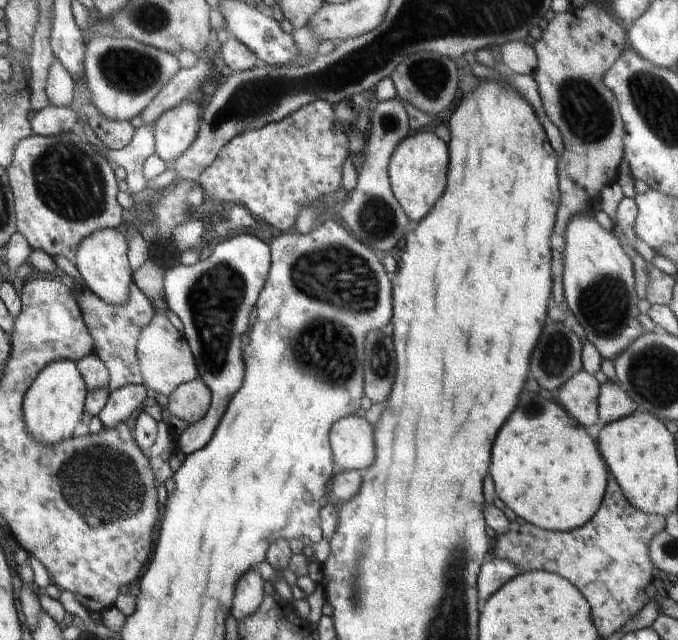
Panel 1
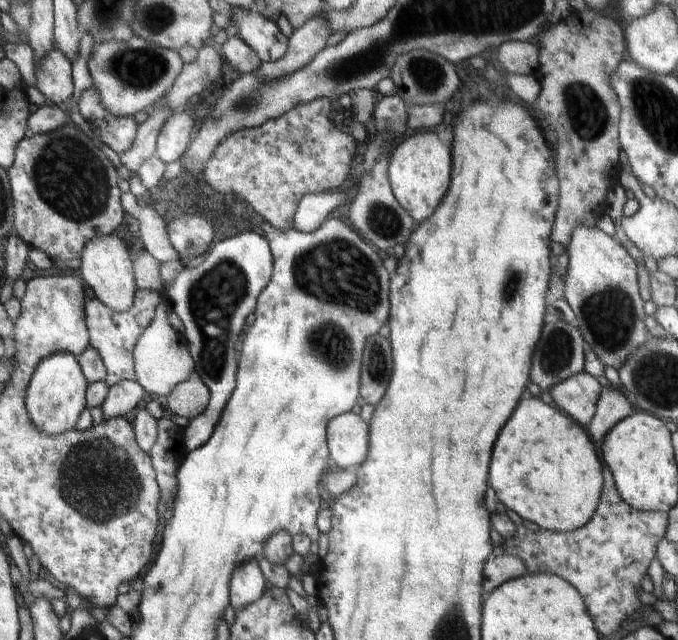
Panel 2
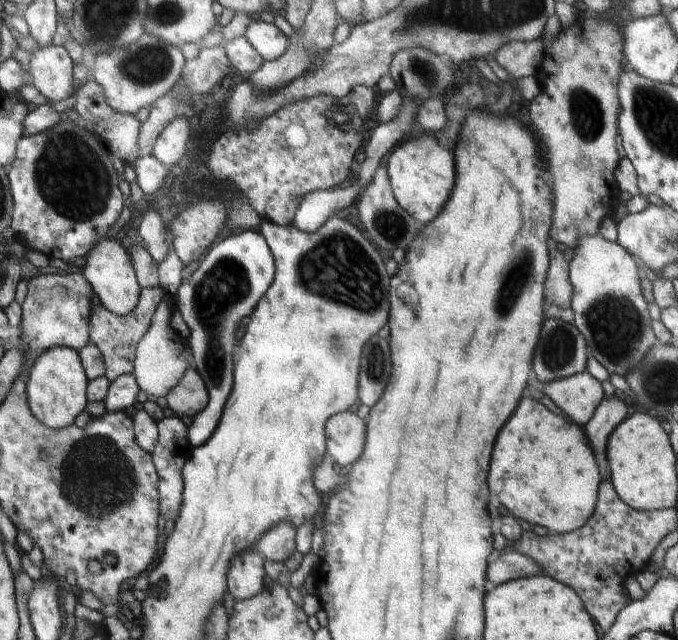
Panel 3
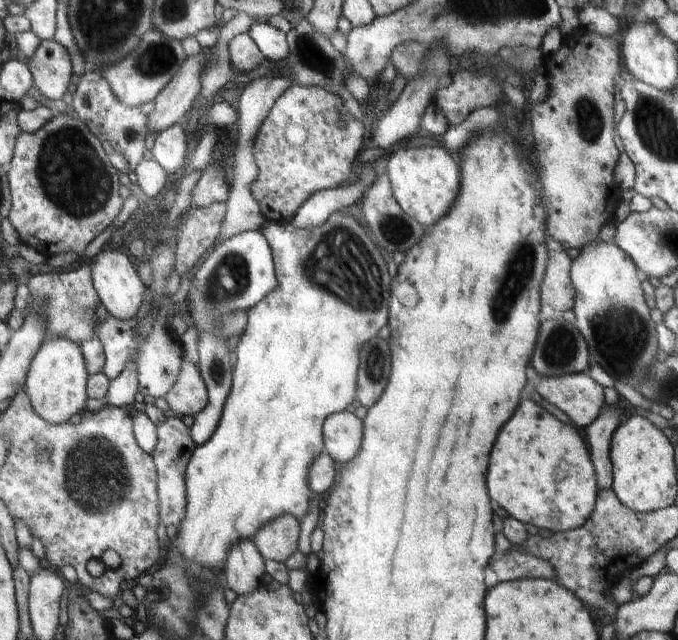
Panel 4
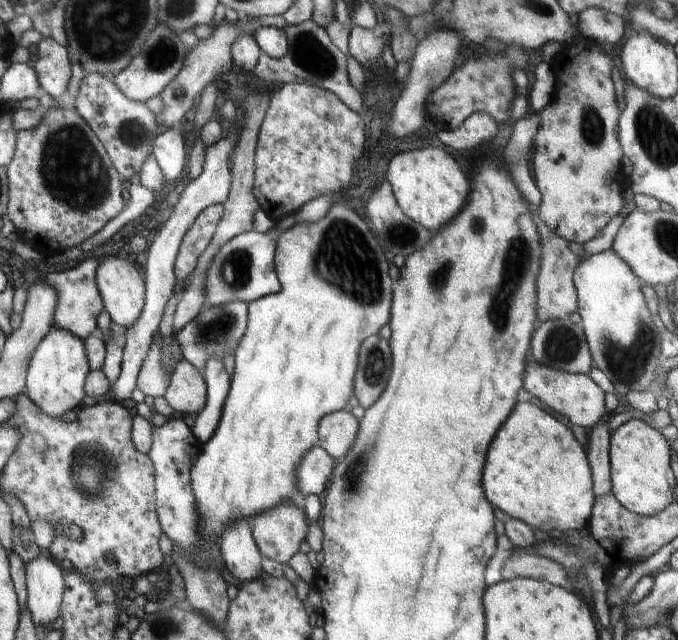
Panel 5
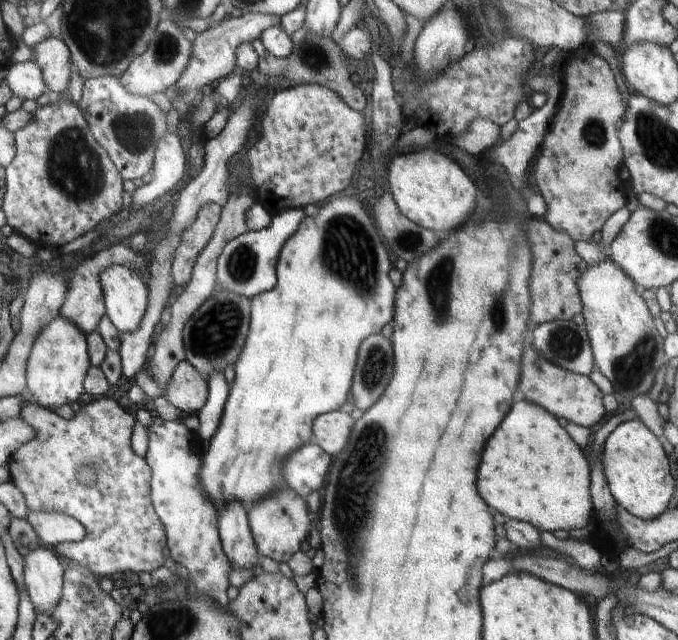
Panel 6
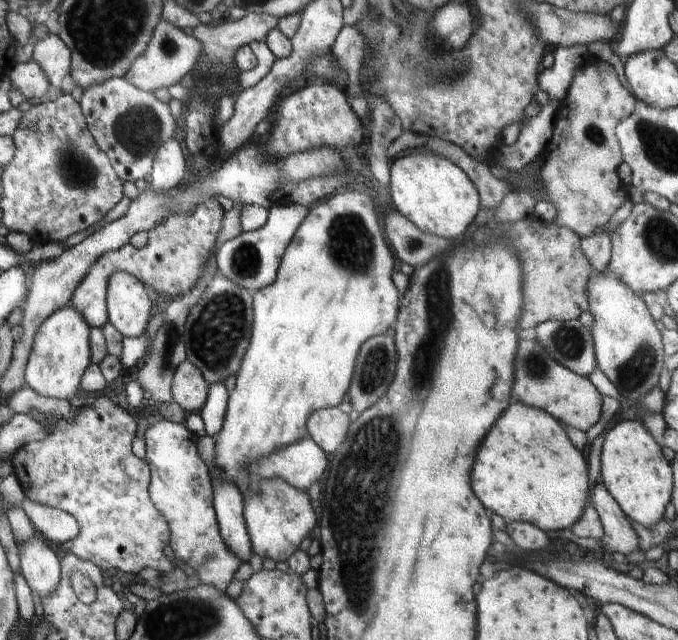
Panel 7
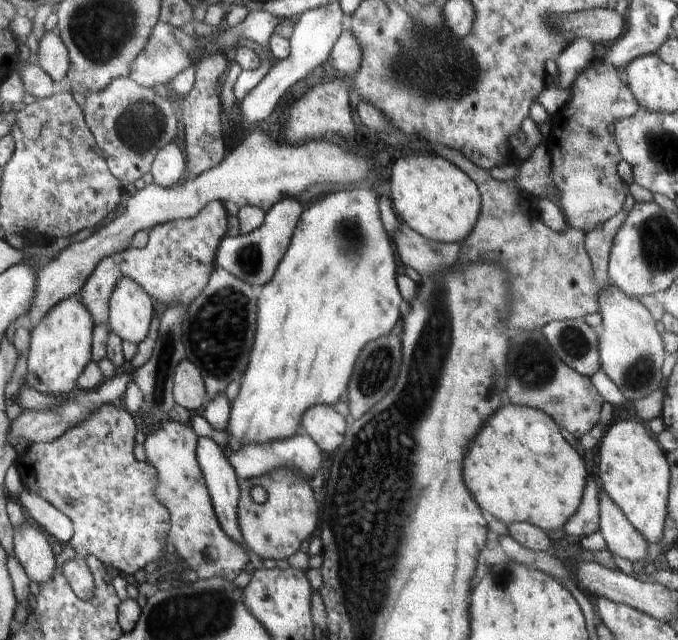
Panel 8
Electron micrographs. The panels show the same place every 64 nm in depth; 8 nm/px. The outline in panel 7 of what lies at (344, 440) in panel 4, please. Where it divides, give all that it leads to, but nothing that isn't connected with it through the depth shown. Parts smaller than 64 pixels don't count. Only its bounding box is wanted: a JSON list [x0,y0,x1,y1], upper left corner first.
[305,407,350,453]

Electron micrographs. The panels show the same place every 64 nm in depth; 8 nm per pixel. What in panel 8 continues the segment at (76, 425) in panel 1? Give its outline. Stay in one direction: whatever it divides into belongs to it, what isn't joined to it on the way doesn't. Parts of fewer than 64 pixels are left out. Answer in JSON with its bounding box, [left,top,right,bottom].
[26,295,97,396]

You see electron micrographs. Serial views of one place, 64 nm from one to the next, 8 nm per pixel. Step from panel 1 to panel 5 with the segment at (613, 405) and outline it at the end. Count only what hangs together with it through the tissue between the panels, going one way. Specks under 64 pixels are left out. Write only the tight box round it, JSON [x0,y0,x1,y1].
[590,421,613,497]

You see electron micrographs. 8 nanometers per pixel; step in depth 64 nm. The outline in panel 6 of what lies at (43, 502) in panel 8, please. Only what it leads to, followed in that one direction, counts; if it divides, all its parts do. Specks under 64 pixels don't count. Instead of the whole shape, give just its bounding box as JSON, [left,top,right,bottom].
[28,508,87,547]

